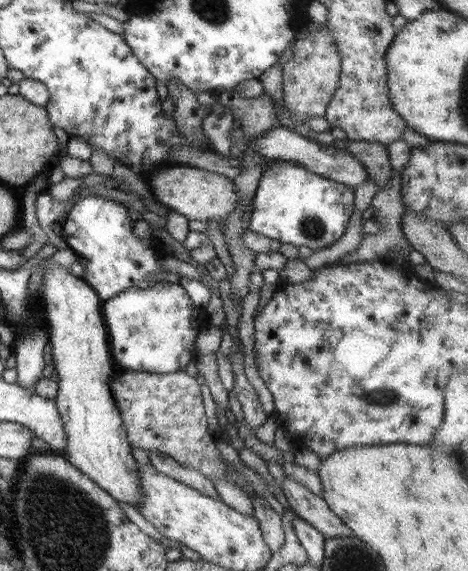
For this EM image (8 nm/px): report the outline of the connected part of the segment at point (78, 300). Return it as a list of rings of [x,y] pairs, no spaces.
[[[44,258],[43,288],[37,298],[45,302],[44,319],[47,322],[49,344],[54,358],[54,369],[57,370],[59,381],[54,401],[60,412],[67,435],[67,447],[62,454],[71,465],[85,476],[91,478],[99,488],[103,488],[111,498],[123,501],[139,510],[140,498],[143,498],[137,462],[132,454],[133,447],[129,443],[126,430],[113,398],[110,381],[113,379],[114,359],[110,351],[110,335],[102,315],[100,296],[82,278],[75,277],[69,270],[55,265],[52,260]]]

